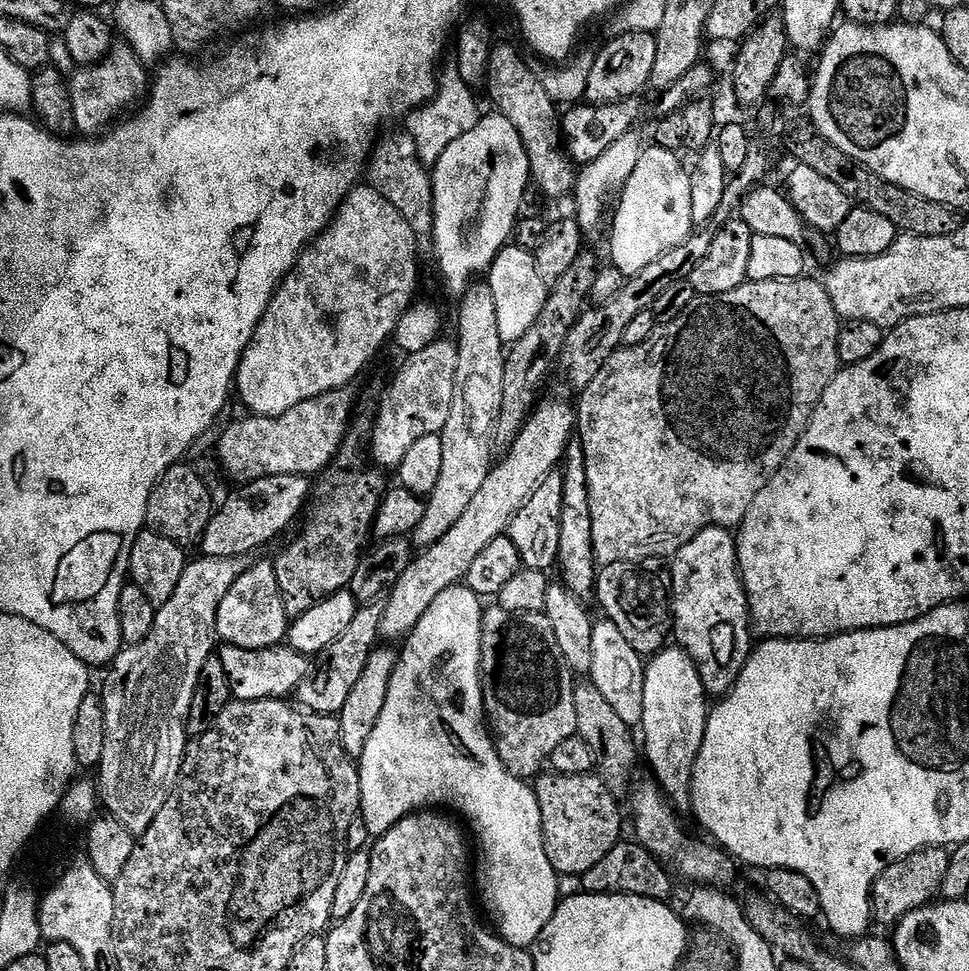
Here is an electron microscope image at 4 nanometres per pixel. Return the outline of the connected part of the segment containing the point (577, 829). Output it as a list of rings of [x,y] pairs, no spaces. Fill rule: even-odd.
[[[541,775],[534,784],[542,814],[546,858],[550,858],[550,866],[554,866],[561,877],[580,878],[586,870],[590,870],[590,866],[602,862],[614,845],[621,843],[617,797],[604,785],[599,775],[551,775]]]

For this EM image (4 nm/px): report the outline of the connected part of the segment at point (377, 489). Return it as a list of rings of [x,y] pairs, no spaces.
[[[341,451],[338,456],[341,468],[329,466],[319,473],[299,525],[300,533],[281,550],[280,557],[275,557],[278,590],[290,618],[306,614],[306,610],[326,597],[345,591],[351,585],[354,570],[358,570],[358,562],[365,551],[364,543],[368,535],[373,535],[376,512],[380,509],[386,483],[379,471],[351,468],[355,460],[354,453]]]

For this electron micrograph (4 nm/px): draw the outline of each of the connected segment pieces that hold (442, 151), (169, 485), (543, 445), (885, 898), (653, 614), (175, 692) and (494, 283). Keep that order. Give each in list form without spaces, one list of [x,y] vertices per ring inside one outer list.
[[[454,66],[446,68],[439,75],[438,89],[432,100],[416,111],[409,112],[406,117],[406,132],[417,146],[417,158],[425,166],[439,165],[454,141],[470,134],[470,130],[478,126],[482,115],[482,109],[476,105],[477,93],[474,89],[466,83],[458,69]]]
[[[178,462],[154,486],[154,490],[148,493],[148,505],[146,506],[146,524],[151,531],[162,534],[162,538],[170,538],[170,542],[181,546],[189,546],[201,539],[206,526],[212,520],[214,503],[212,504],[212,492],[208,484],[188,465],[188,462]]]
[[[548,400],[543,404],[544,401],[528,417],[524,429],[520,431],[516,441],[512,443],[511,448],[503,453],[504,461],[501,464],[499,461],[492,467],[486,482],[482,482],[481,488],[478,489],[477,496],[471,500],[470,506],[466,506],[462,518],[458,518],[458,522],[454,522],[454,526],[437,544],[432,544],[429,548],[423,549],[413,559],[412,565],[404,571],[400,581],[393,586],[391,592],[387,593],[386,601],[388,600],[388,604],[383,605],[384,613],[380,623],[381,637],[407,637],[422,618],[422,614],[426,614],[426,610],[430,610],[434,598],[438,598],[438,594],[442,594],[447,588],[457,587],[467,577],[470,565],[474,563],[474,558],[478,558],[478,554],[482,554],[482,550],[486,550],[486,546],[490,546],[490,542],[494,542],[494,538],[507,533],[510,522],[518,514],[518,510],[522,510],[522,506],[526,506],[530,494],[534,494],[534,490],[548,475],[557,471],[558,465],[564,459],[564,451],[568,448],[568,441],[573,439],[578,428],[576,408],[573,405],[568,405],[564,400]]]
[[[947,847],[923,848],[901,860],[895,860],[872,884],[872,914],[875,923],[895,925],[906,914],[933,903],[940,896],[942,878],[946,878]]]
[[[614,562],[605,564],[599,569],[596,578],[594,596],[600,599],[604,607],[603,615],[622,630],[622,635],[641,657],[651,658],[661,651],[669,643],[670,633],[674,628],[674,617],[672,614],[672,581],[667,571],[659,572],[656,566],[645,566],[643,563],[631,564],[630,562]]]
[[[201,555],[200,560],[185,563],[184,573],[178,581],[178,590],[174,590],[174,595],[170,598],[170,602],[159,605],[156,617],[154,618],[154,630],[150,630],[148,637],[137,644],[127,645],[117,655],[110,665],[112,673],[108,676],[108,689],[102,692],[104,702],[104,713],[106,714],[106,750],[102,750],[102,762],[98,765],[98,773],[100,772],[100,780],[98,779],[98,796],[109,813],[115,816],[117,820],[122,822],[122,826],[126,826],[126,830],[130,830],[134,834],[142,834],[150,826],[150,822],[154,822],[154,818],[158,818],[158,810],[162,810],[162,806],[166,806],[166,802],[172,797],[172,791],[175,790],[176,784],[180,780],[180,767],[184,761],[184,750],[190,743],[190,737],[186,727],[186,721],[190,714],[190,702],[194,698],[194,686],[198,686],[198,674],[202,674],[202,666],[206,662],[206,658],[214,655],[214,649],[218,644],[216,634],[216,611],[222,602],[222,598],[226,598],[226,590],[230,590],[230,586],[234,586],[234,582],[238,580],[247,568],[250,566],[248,556],[231,556],[230,558],[218,558],[217,556]]]
[[[516,242],[509,243],[494,258],[486,273],[486,285],[493,292],[495,309],[498,314],[498,334],[505,345],[511,346],[538,322],[542,306],[546,306],[550,285],[538,274],[536,257],[531,251],[519,248]]]

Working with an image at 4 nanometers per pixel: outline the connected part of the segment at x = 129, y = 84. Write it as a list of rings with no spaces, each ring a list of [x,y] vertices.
[[[127,42],[117,43],[100,63],[80,66],[75,71],[70,76],[70,87],[75,131],[80,134],[103,133],[123,108],[130,107],[140,95],[141,99],[150,88],[149,69]]]

